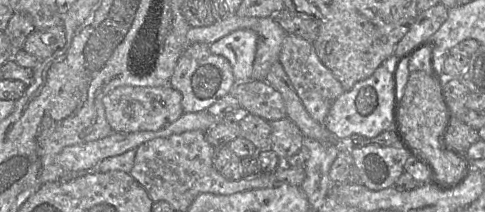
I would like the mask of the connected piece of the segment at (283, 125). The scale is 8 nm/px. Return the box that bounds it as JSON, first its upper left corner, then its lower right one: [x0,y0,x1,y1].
[270,117,303,160]

